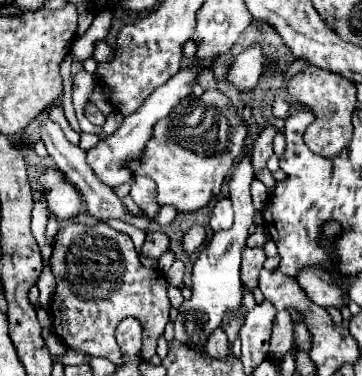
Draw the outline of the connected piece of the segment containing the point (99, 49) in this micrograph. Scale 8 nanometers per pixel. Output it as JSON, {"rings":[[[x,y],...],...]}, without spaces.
{"rings":[[[105,41],[96,42],[93,56],[98,63],[110,62],[114,56],[114,49]]]}

